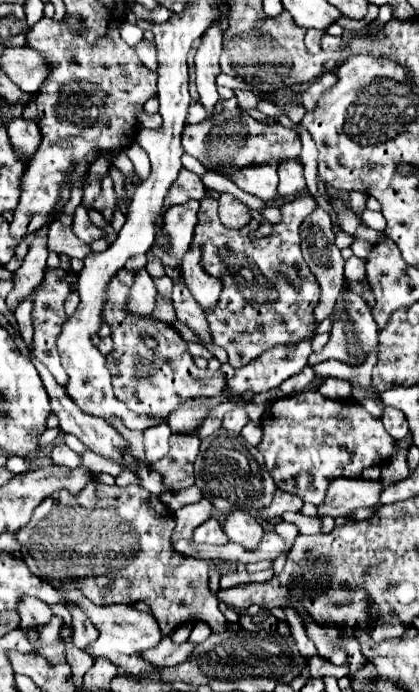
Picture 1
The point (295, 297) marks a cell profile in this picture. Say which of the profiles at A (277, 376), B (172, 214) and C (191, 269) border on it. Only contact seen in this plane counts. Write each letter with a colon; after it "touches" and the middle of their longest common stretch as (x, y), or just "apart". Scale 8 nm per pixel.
A: touches (272, 347)
B: touches (196, 223)
C: touches (209, 275)

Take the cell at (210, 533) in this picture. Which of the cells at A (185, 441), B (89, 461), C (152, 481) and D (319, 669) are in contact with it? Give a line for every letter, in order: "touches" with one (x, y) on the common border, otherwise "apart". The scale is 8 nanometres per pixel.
A: apart
B: apart
C: apart
D: apart

